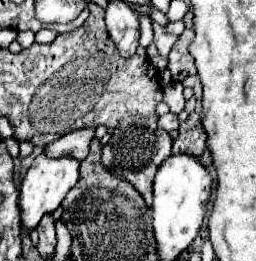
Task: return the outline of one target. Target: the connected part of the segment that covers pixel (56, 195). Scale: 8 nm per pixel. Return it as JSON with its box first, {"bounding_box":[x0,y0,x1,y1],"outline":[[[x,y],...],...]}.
{"bounding_box":[20,153,80,229],"outline":[[[40,153],[34,163],[30,165],[26,177],[22,179],[20,189],[20,217],[22,225],[26,229],[34,229],[44,213],[52,213],[58,209],[58,205],[64,201],[66,193],[78,183],[80,177],[80,161],[74,157],[48,157],[46,153]]]}

